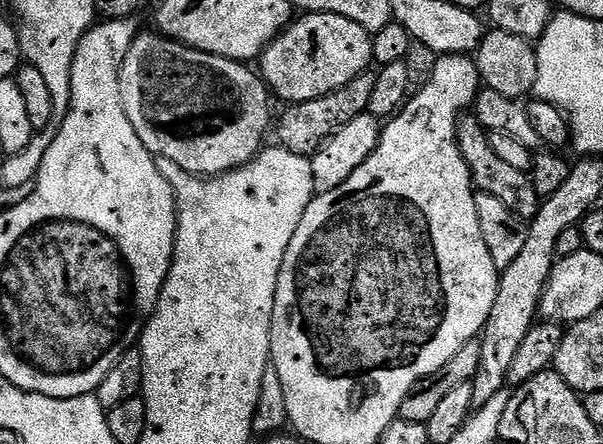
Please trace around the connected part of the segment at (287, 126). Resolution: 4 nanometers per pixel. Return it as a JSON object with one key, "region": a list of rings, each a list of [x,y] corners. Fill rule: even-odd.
{"region":[[[368,70],[357,74],[357,78],[353,78],[353,82],[345,82],[345,86],[341,86],[321,98],[313,98],[309,102],[284,107],[283,117],[280,120],[278,117],[277,120],[277,128],[279,124],[278,147],[308,158],[314,156],[319,147],[334,132],[341,130],[341,126],[346,126],[348,122],[353,122],[353,118],[367,112],[369,98],[373,98],[375,77],[376,73]]]}

